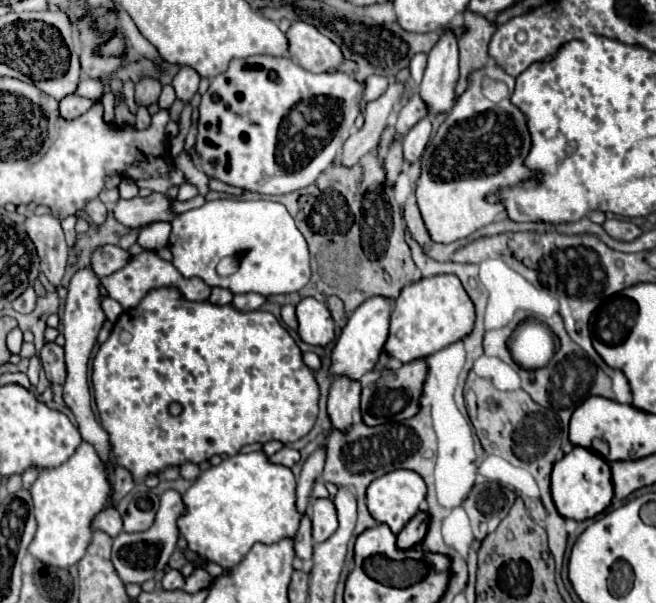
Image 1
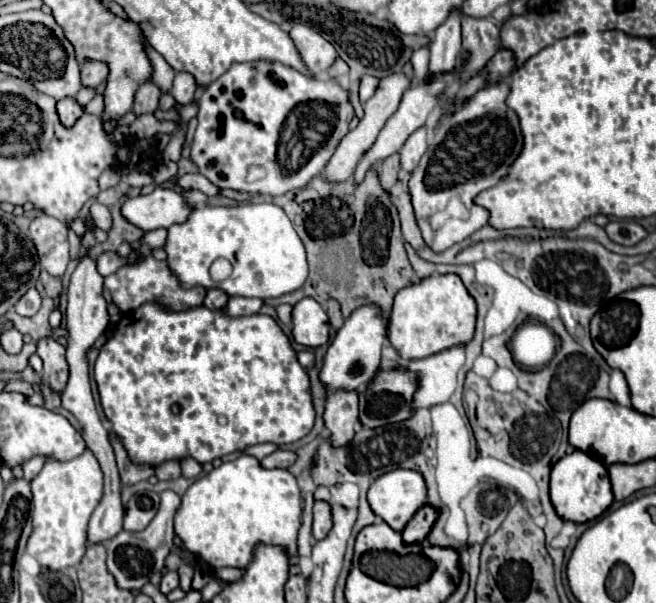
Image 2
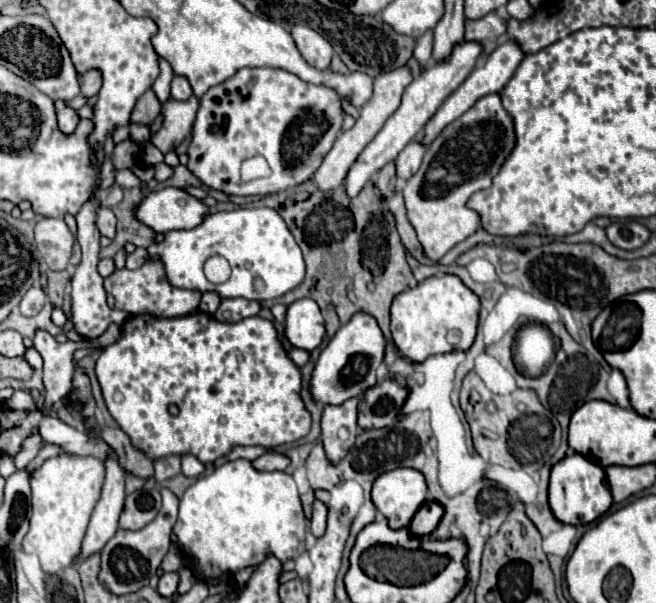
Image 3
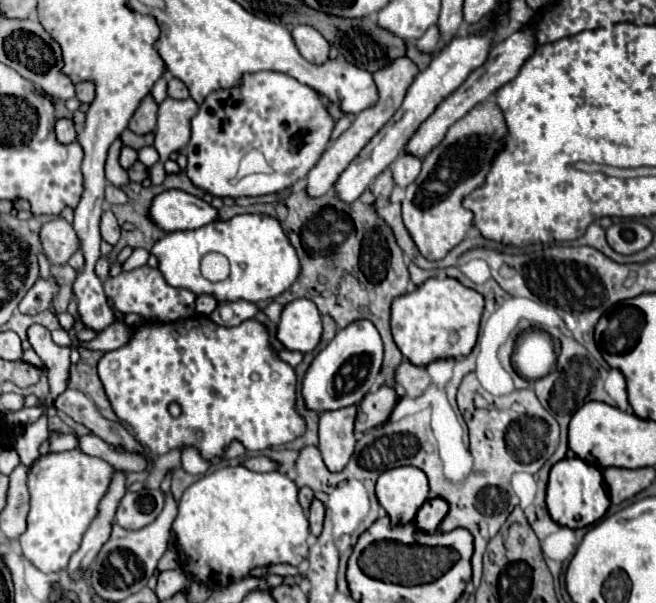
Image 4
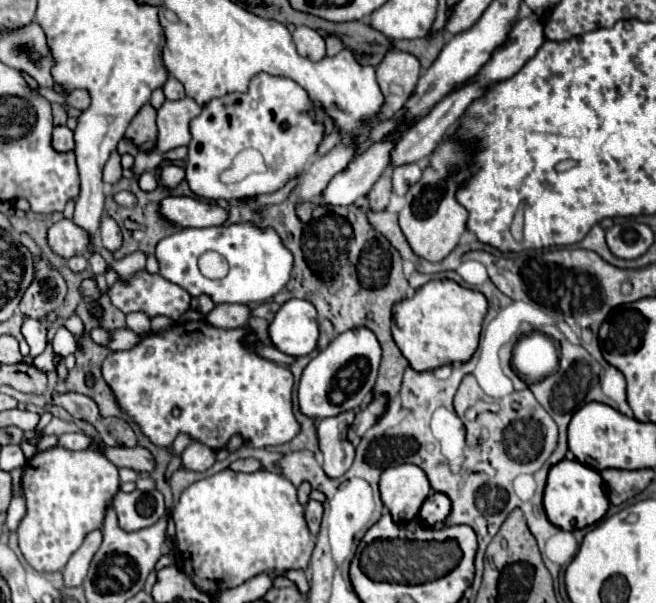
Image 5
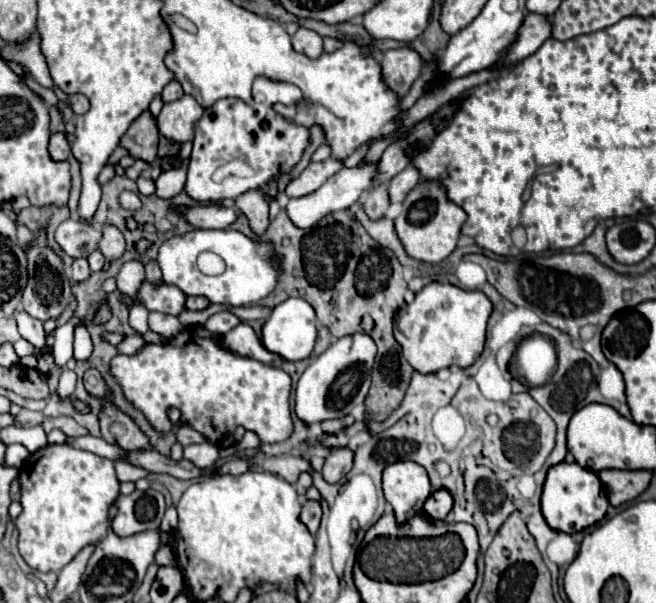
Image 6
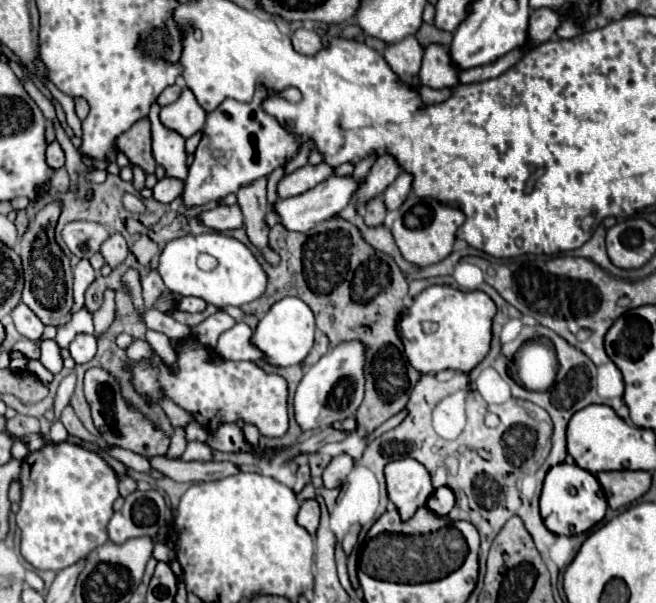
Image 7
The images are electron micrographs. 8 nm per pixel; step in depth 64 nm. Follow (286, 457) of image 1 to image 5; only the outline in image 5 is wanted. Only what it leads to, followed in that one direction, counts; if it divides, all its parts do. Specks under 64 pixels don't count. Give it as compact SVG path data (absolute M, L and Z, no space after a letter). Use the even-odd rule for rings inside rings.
M248 458L248 460L236 460L236 462L232 462L230 468L232 468L234 472L256 472L256 470L262 468L262 464L260 464L258 460Z

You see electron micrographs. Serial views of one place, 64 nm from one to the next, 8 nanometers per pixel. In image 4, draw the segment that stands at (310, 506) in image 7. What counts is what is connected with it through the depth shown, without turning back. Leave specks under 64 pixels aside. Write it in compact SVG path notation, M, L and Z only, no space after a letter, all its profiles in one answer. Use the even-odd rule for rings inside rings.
M314 500L308 512L308 520L310 520L310 532L314 536L318 536L322 532L322 520L324 520L324 504L320 500Z

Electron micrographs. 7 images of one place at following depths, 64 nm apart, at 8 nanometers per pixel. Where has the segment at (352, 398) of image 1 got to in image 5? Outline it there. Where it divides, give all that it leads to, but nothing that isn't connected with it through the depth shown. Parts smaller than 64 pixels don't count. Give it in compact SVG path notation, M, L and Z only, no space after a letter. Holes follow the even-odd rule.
M354 412L320 420L320 452L324 456L322 468L328 478L340 478L354 462L354 446L346 440L346 430L354 422Z

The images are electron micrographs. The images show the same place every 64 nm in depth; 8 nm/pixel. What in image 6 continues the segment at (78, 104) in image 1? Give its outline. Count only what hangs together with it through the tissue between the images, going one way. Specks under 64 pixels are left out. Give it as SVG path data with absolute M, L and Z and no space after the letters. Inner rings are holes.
M62 132L50 136L48 152L50 152L54 162L62 162L62 160L66 160L70 156L70 144L68 144L68 140L66 140L66 136Z

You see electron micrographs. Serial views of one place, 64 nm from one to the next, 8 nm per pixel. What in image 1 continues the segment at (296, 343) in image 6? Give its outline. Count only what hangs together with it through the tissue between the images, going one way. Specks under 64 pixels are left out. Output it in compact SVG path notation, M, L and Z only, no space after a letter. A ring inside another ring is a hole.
M304 298L296 306L296 318L298 336L302 342L312 346L326 346L334 340L334 322L326 304L314 298Z

